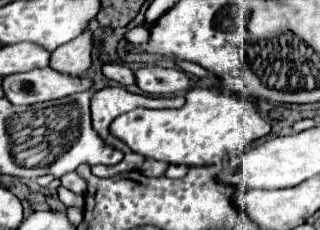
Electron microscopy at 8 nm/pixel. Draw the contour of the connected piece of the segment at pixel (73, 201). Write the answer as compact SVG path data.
M63 186L58 187L58 197L66 207L78 207L83 209L85 205L84 197L76 195Z

